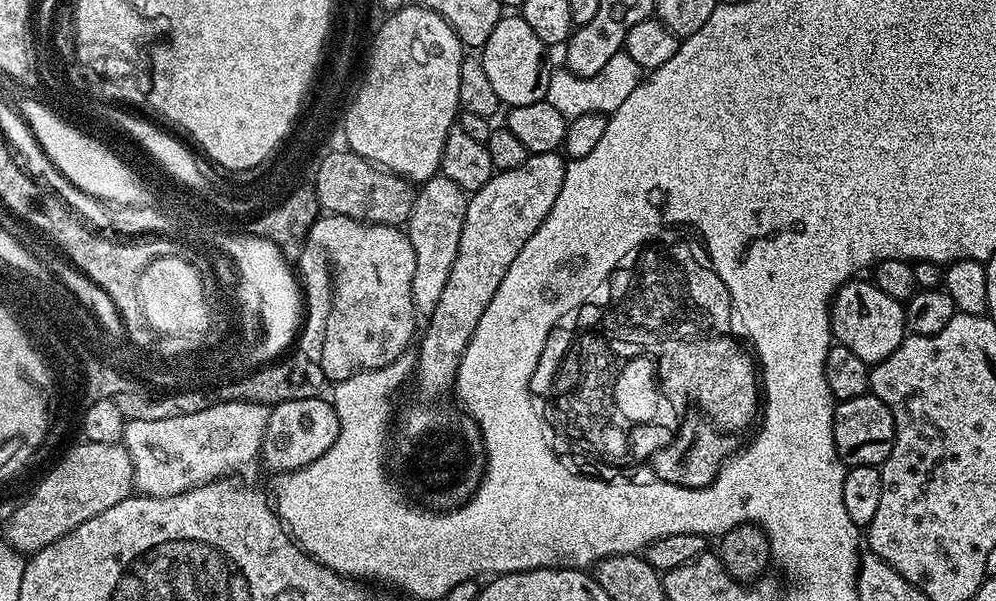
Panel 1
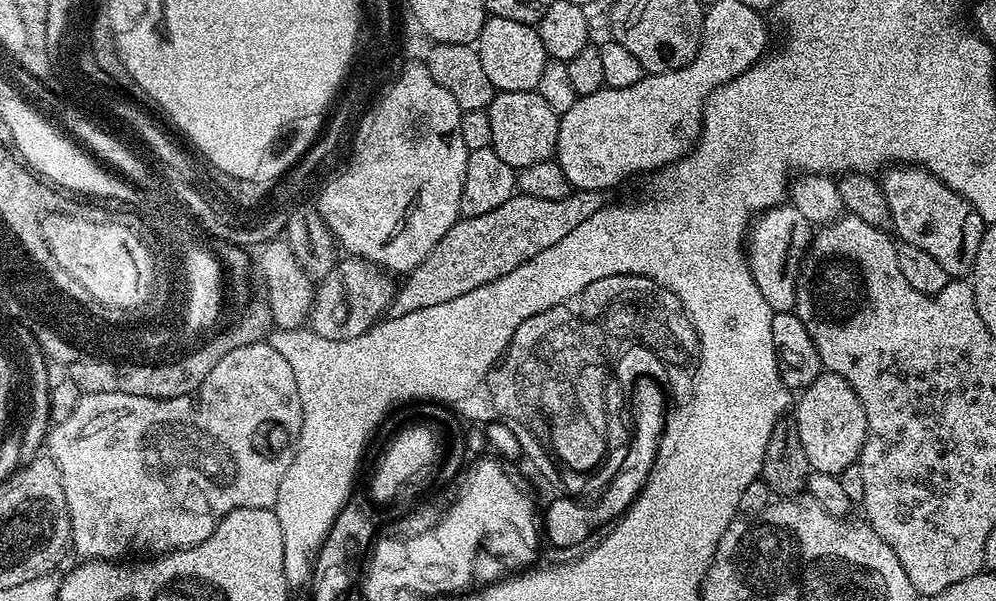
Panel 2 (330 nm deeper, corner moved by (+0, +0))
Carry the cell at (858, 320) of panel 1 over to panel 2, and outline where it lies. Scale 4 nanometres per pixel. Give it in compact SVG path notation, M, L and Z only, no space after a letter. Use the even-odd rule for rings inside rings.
M791 206L770 208L759 213L750 225L746 237L746 255L762 298L772 307L773 313L791 312L796 307L796 277L800 275L802 257L814 235L813 225Z

